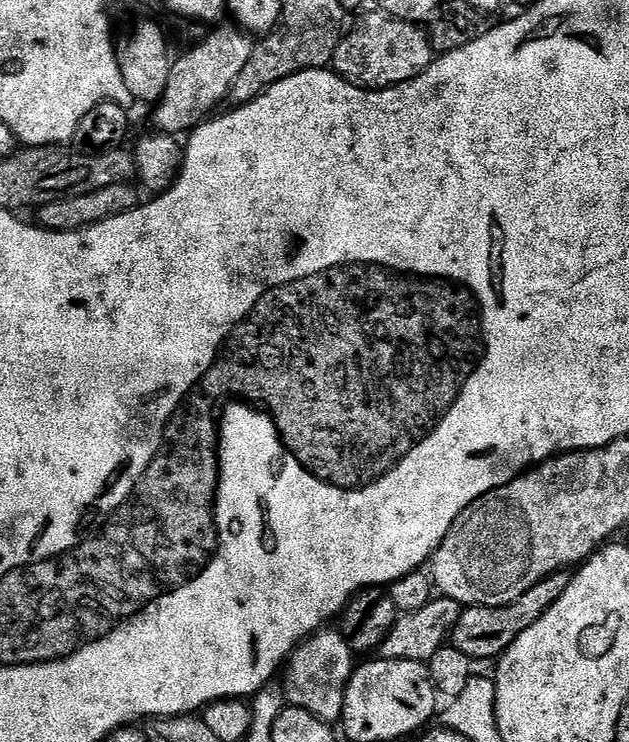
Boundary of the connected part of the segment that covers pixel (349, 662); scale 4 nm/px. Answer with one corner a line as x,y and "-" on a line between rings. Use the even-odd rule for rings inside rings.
323,628
312,633
288,657
282,672
285,701
295,708
314,714
324,723
337,723
342,717
345,690
356,668
356,656
341,633
334,628

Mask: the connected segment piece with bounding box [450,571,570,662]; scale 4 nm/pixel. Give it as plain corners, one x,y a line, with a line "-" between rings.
567,571
556,572
538,582
538,586
526,590
526,594
522,594
522,598
518,598
513,604
506,606
474,604
465,607
452,631
451,647
462,650
462,654
469,656
473,662
492,659
495,661
503,656
504,651
518,638
518,634
530,630
530,626
534,626
534,622
538,622
538,618
542,618
542,614
546,614
546,610
550,610
550,606
554,606
558,598
562,598
569,579

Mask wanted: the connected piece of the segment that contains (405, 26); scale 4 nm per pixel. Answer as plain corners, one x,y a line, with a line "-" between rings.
368,10
364,14
349,32
341,35
340,44
330,63
336,75
356,88
375,90
410,82
432,65
432,43
428,41
427,31
421,25
387,16
379,10

